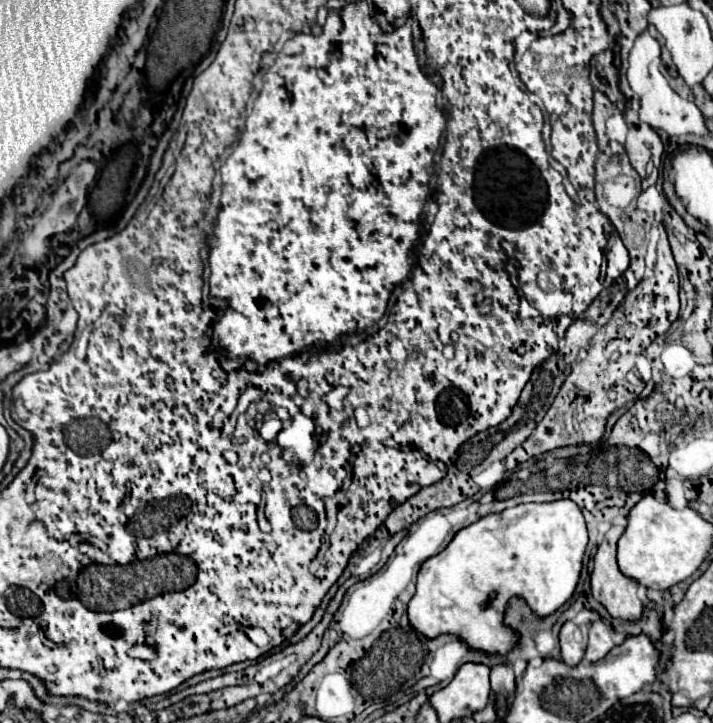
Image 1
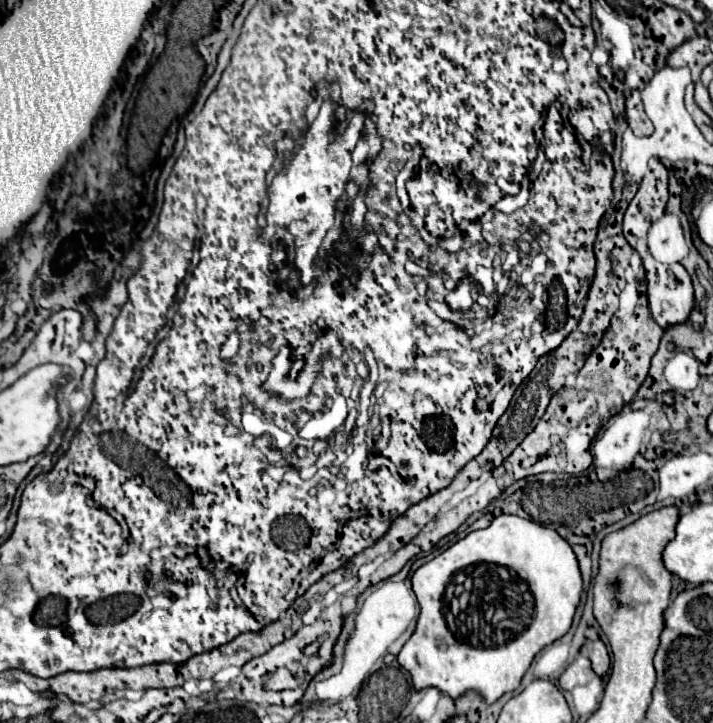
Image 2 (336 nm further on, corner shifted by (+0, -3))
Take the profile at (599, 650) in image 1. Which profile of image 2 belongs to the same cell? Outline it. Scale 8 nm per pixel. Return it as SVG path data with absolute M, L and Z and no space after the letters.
M596 640L596 642L588 642L584 648L582 648L582 654L586 654L592 662L592 668L598 676L604 676L608 670L610 670L610 656L608 656L608 650L604 646L602 640Z

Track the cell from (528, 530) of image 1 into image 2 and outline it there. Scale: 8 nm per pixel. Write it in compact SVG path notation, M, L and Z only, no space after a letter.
M502 514L502 516L496 516L492 520L492 524L484 530L476 530L476 532L470 532L464 540L456 542L454 546L450 546L446 552L442 552L440 556L436 556L434 560L426 562L424 566L420 566L416 572L414 572L414 594L418 598L418 604L420 604L420 618L418 618L418 624L416 624L416 630L414 634L410 636L410 640L404 644L404 648L400 650L398 654L398 664L400 668L404 668L406 672L410 672L410 678L412 678L412 686L416 692L424 690L424 688L438 688L442 694L450 696L452 700L464 696L466 692L478 692L486 704L492 704L496 702L502 694L506 692L514 692L518 686L520 686L520 680L522 676L526 674L526 670L530 668L534 656L546 646L546 644L552 644L554 640L562 638L570 624L572 624L572 618L574 618L574 612L576 612L576 606L580 602L580 594L582 594L582 578L580 578L580 570L578 570L578 560L576 560L576 554L572 550L572 546L558 536L556 530L552 528L546 528L546 526L540 526L532 520L524 520L520 516L508 516L508 514Z

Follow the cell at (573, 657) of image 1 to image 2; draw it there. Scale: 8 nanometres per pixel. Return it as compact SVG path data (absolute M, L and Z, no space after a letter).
M578 656L568 668L566 672L560 676L560 688L562 690L572 690L574 686L584 686L588 684L596 674L592 672L590 660L586 656Z

